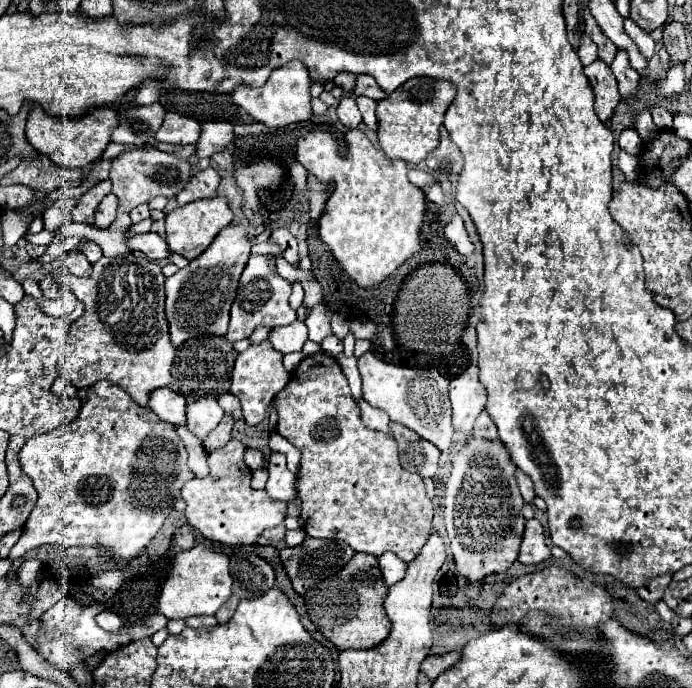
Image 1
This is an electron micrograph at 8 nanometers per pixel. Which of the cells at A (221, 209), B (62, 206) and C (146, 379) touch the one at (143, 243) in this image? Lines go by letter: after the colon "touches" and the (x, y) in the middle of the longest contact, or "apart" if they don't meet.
A: touches (167, 245)
B: apart
C: touches (149, 259)

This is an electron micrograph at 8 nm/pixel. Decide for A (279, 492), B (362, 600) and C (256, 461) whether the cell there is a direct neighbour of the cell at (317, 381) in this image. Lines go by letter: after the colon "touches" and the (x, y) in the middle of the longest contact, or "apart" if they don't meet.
A: touches (295, 486)
B: touches (368, 553)
C: apart

